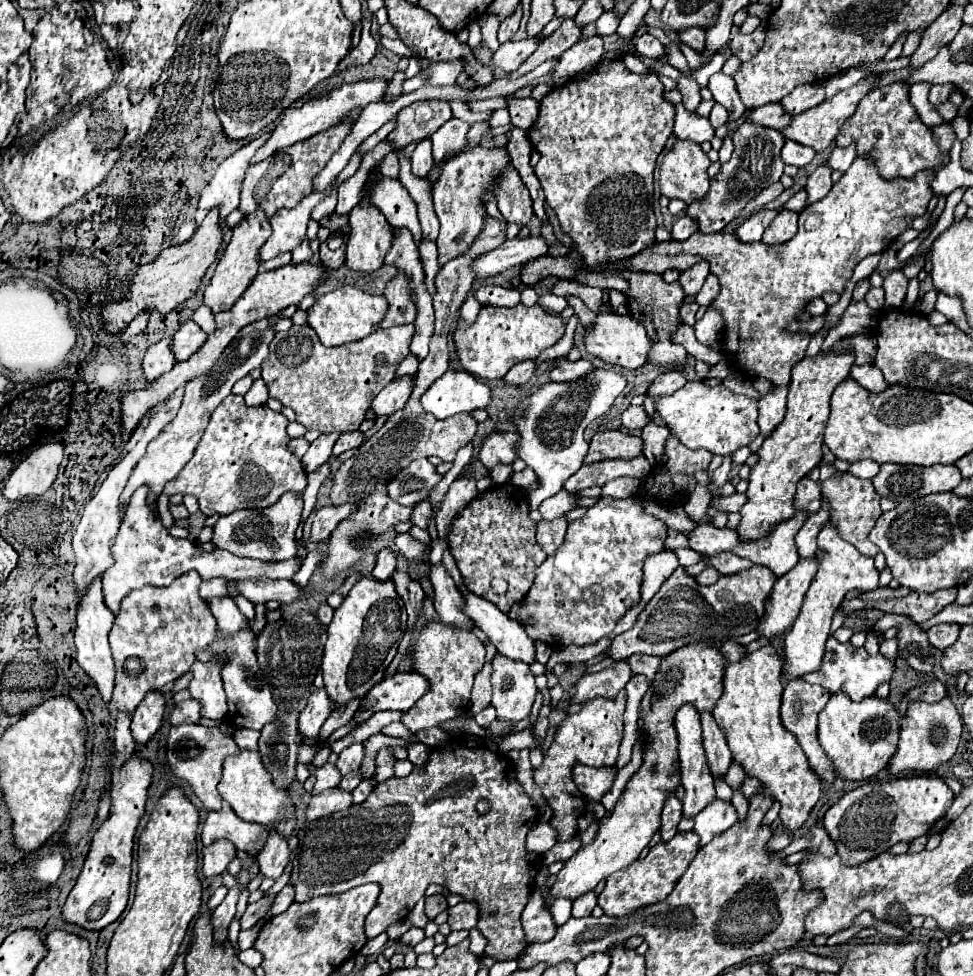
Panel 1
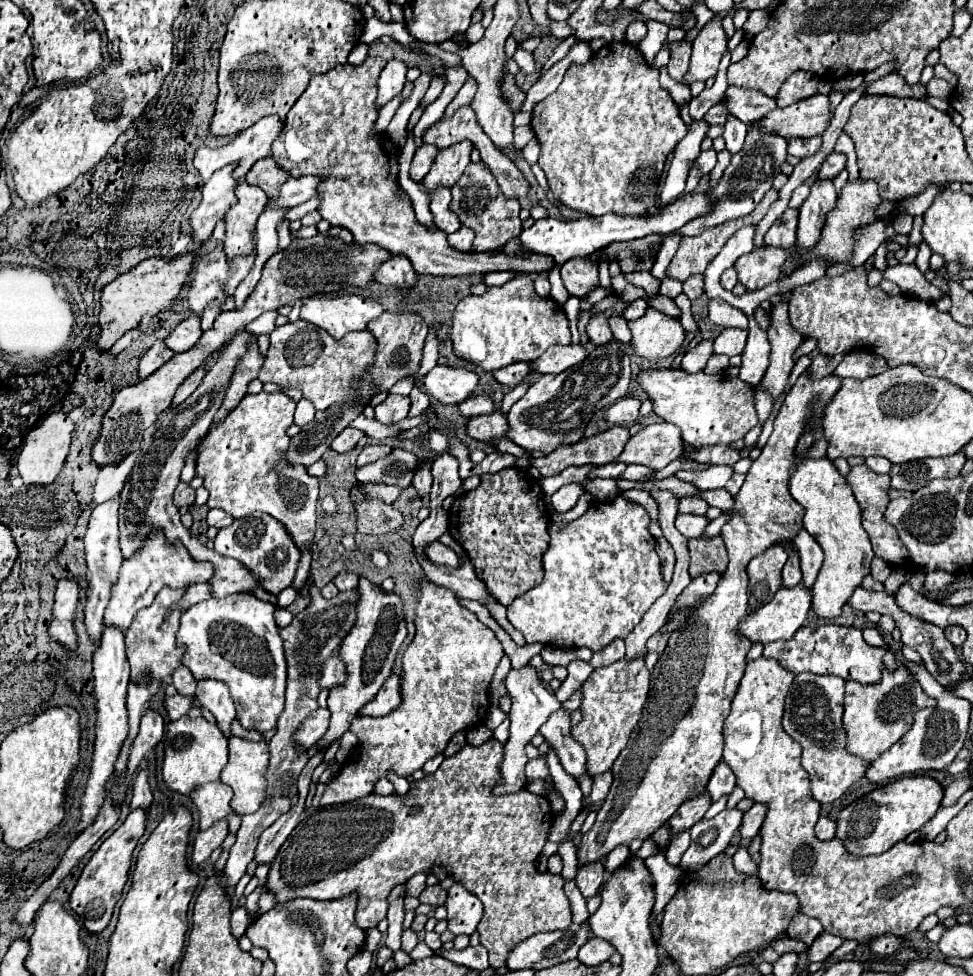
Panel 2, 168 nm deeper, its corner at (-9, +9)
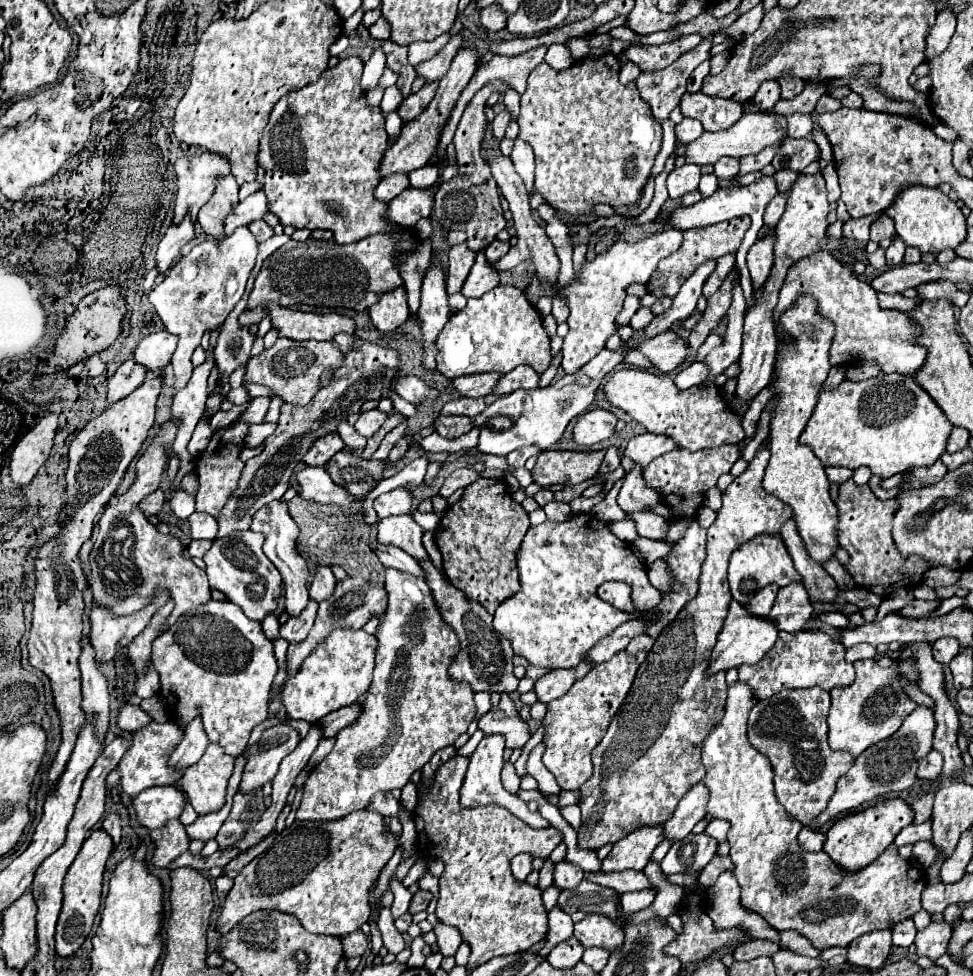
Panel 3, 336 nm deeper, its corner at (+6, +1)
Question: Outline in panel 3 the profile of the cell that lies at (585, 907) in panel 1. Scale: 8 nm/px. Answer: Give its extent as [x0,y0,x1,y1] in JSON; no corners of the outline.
[555,861,583,889]

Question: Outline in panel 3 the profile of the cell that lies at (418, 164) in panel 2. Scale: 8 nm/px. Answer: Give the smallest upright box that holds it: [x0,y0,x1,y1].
[375,173,409,201]

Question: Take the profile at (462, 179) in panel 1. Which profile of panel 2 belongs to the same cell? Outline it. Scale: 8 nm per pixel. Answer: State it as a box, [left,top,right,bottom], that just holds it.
[448,227,474,253]

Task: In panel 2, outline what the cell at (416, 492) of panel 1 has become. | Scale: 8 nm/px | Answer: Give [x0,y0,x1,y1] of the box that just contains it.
[356,447,430,489]

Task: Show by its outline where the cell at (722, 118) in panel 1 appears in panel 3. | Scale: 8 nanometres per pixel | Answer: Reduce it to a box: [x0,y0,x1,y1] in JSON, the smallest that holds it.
[675,119,703,143]

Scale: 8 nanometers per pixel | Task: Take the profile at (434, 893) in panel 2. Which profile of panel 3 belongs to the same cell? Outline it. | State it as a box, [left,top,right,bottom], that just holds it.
[409,891,433,915]

